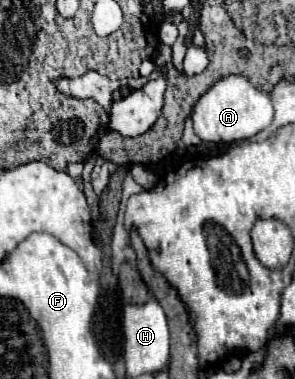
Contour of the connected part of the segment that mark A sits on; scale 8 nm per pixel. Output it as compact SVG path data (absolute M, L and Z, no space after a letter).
M226 76L218 80L194 106L192 124L194 132L204 142L236 142L256 136L260 130L270 126L274 116L270 96L256 90L246 78L242 76Z

